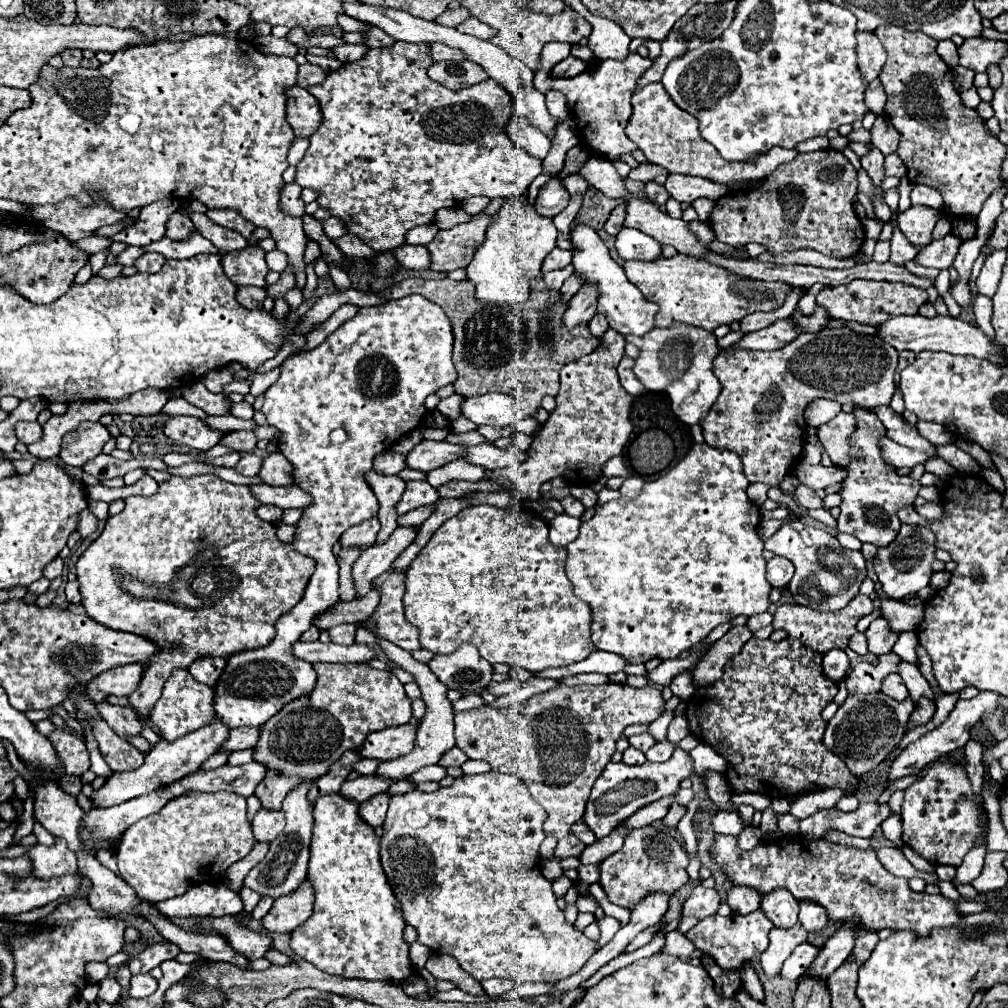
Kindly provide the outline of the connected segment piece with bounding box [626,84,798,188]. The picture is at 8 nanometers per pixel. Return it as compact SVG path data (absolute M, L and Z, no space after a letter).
M648 84L644 90L632 96L632 116L626 124L626 134L652 164L666 168L670 174L702 176L728 188L734 184L746 184L752 180L768 178L780 164L790 162L798 154L795 149L772 148L760 156L754 156L752 160L724 162L716 148L704 142L704 138L700 136L698 120L692 114L684 112L680 106L676 106L662 84Z

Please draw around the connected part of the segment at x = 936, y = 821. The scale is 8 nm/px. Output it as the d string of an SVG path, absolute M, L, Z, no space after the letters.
M956 760L940 762L916 784L906 788L902 804L902 842L916 850L930 864L960 866L972 848L976 834L982 832L980 812L972 804L972 788L964 768L952 768Z

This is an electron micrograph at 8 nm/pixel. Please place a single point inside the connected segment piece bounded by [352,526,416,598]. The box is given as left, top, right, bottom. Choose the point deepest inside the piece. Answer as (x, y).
(372, 562)

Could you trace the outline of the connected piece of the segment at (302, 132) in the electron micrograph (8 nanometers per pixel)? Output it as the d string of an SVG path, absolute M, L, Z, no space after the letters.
M288 88L288 104L286 104L286 120L292 126L296 136L312 136L322 124L322 110L316 98L300 88Z

